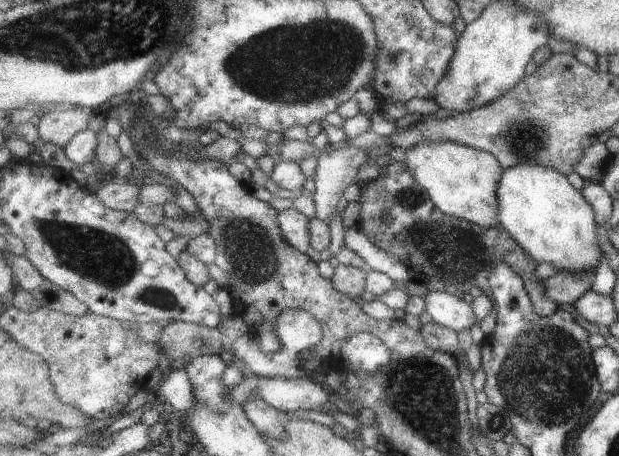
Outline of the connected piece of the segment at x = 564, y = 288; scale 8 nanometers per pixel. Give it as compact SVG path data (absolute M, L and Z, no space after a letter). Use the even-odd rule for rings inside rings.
M583 271L583 275L571 277L567 273L557 273L549 279L543 280L543 291L547 299L553 299L555 303L561 305L571 305L575 299L585 292L591 291L595 283L595 271Z

